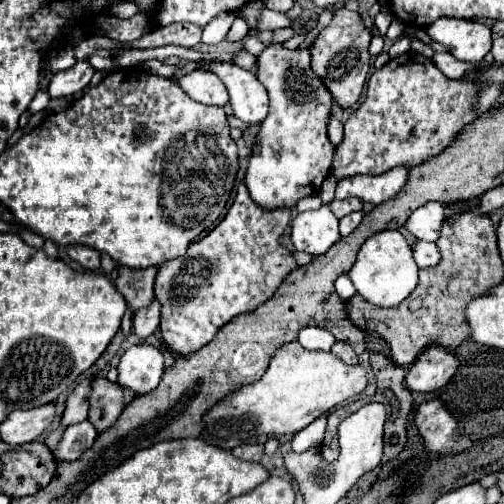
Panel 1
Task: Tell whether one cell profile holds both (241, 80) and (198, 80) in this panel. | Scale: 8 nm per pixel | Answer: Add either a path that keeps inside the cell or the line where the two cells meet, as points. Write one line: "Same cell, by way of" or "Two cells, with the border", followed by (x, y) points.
Two cells, with the border (201, 69), (212, 71), (223, 81), (228, 89), (230, 102)

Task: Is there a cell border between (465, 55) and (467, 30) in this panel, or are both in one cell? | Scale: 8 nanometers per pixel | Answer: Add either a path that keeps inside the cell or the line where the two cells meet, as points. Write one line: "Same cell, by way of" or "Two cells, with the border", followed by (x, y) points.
Same cell, by way of (462, 39)

